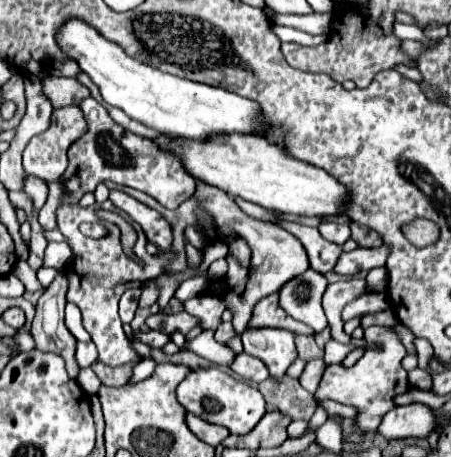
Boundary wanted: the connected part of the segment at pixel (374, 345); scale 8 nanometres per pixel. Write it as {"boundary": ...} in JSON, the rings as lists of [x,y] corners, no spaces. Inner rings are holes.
{"boundary":[[[369,327],[365,329],[365,339],[369,347],[353,367],[345,367],[341,363],[327,365],[323,379],[319,383],[319,389],[315,391],[314,399],[318,401],[331,399],[343,405],[355,407],[357,409],[357,417],[355,417],[357,431],[371,433],[379,427],[383,415],[395,407],[393,403],[395,397],[411,389],[417,389],[417,387],[409,383],[407,371],[401,367],[401,359],[407,355],[407,351],[395,333],[391,333],[387,327]]]}

